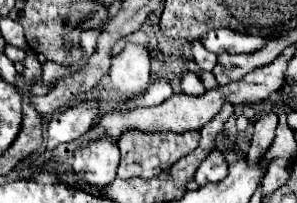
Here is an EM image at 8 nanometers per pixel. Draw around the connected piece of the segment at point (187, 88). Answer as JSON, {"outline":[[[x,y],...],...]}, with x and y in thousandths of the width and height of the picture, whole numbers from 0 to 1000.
{"outline":[[[633,355],[620,365],[613,384],[613,453],[620,463],[640,463],[640,473],[680,473],[694,453],[673,384],[653,365],[653,355]]]}

